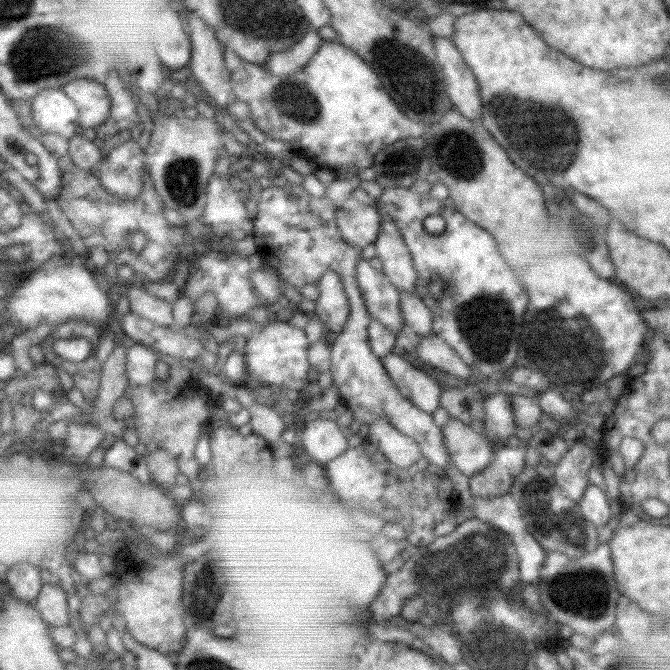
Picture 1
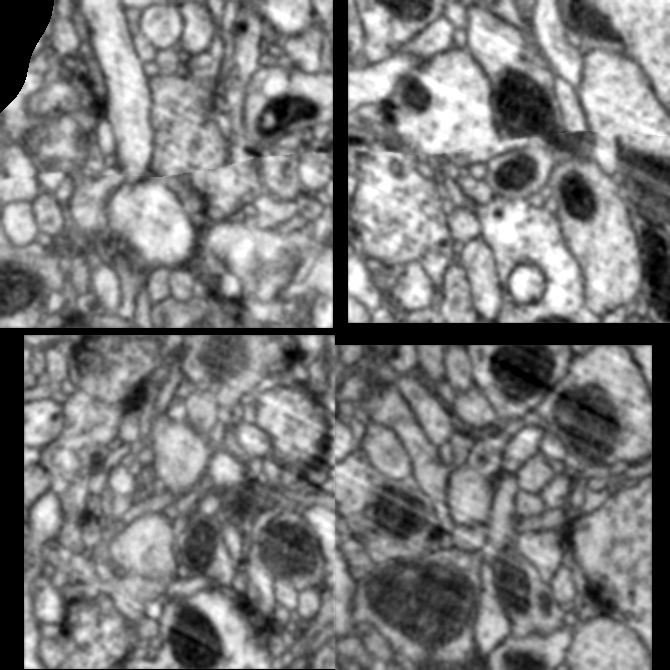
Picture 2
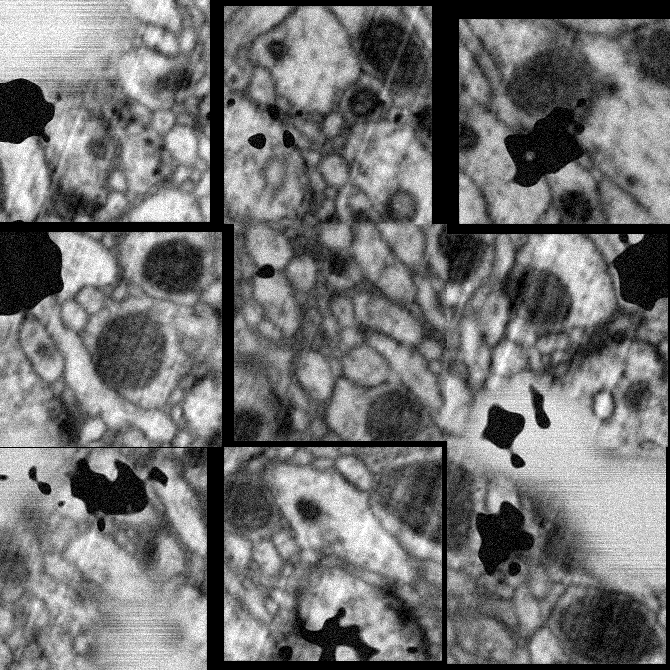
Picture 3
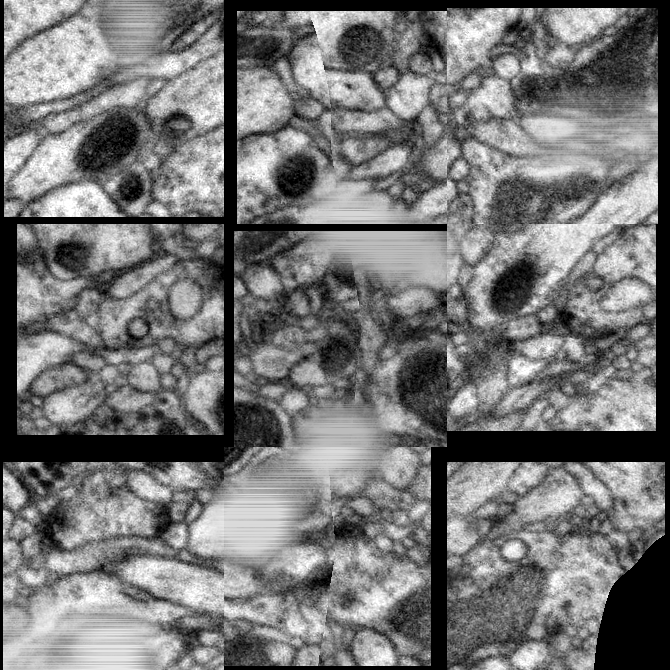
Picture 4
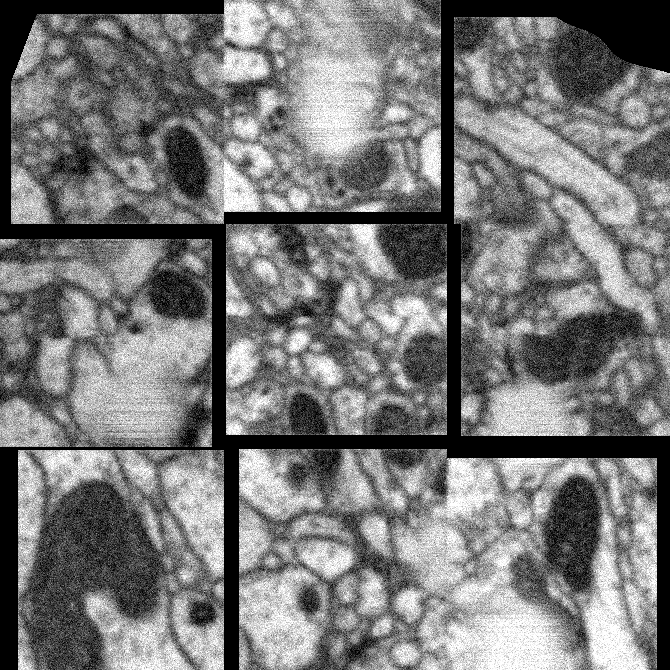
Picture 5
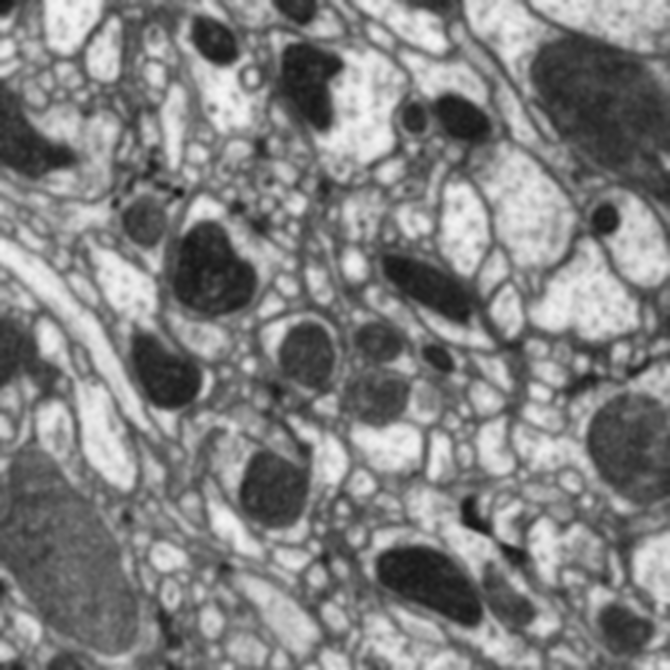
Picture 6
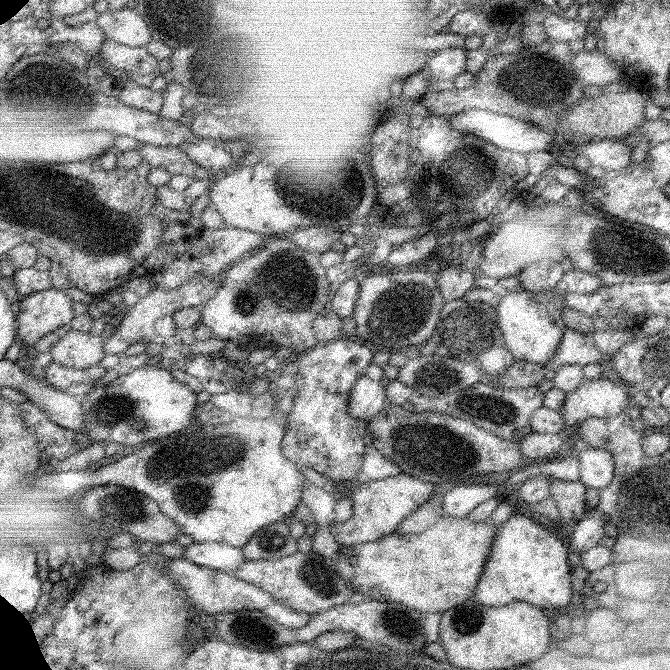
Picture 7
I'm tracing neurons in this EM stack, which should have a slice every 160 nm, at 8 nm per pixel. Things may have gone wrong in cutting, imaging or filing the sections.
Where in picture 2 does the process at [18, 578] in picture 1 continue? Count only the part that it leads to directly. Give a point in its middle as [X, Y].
[31, 482]

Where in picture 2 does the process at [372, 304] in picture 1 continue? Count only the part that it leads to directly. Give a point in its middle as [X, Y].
[456, 309]

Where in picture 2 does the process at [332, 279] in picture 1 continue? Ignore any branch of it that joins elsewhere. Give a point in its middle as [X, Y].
[414, 291]

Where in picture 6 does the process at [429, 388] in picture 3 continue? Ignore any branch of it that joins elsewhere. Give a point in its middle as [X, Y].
[440, 467]

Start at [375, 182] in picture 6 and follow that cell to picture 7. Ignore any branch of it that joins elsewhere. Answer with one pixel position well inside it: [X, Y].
[321, 503]

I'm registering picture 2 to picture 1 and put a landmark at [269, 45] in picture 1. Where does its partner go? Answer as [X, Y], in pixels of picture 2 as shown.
[392, 21]

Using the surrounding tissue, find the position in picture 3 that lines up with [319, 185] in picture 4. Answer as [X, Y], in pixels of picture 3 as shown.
[447, 279]

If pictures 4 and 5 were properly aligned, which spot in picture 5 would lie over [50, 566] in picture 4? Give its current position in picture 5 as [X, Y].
[328, 20]

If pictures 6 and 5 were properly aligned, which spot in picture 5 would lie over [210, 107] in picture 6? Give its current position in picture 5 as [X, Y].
[250, 194]

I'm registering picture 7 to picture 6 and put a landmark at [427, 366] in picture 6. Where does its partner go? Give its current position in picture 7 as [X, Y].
[474, 391]

